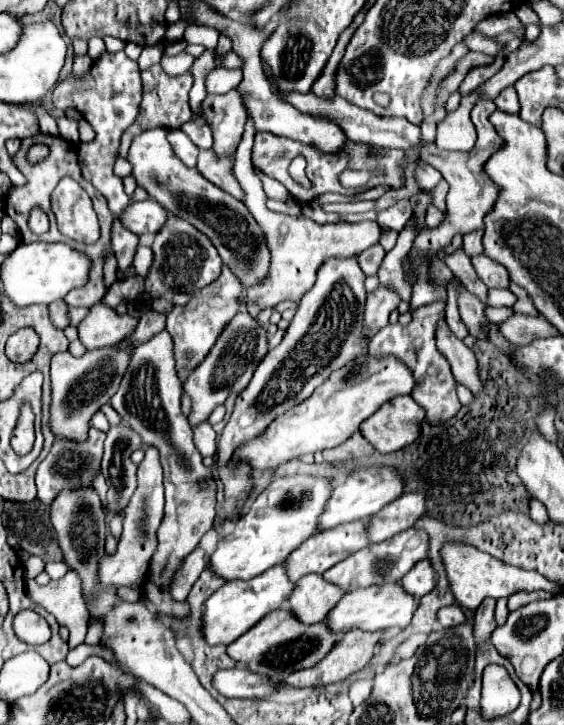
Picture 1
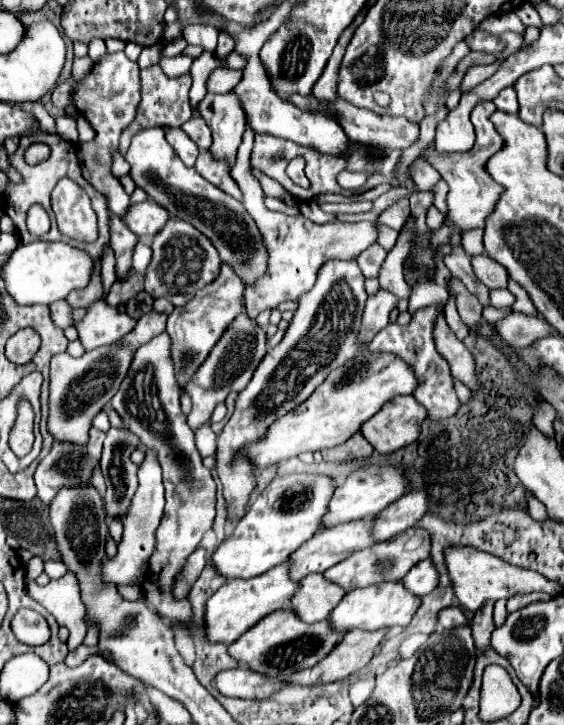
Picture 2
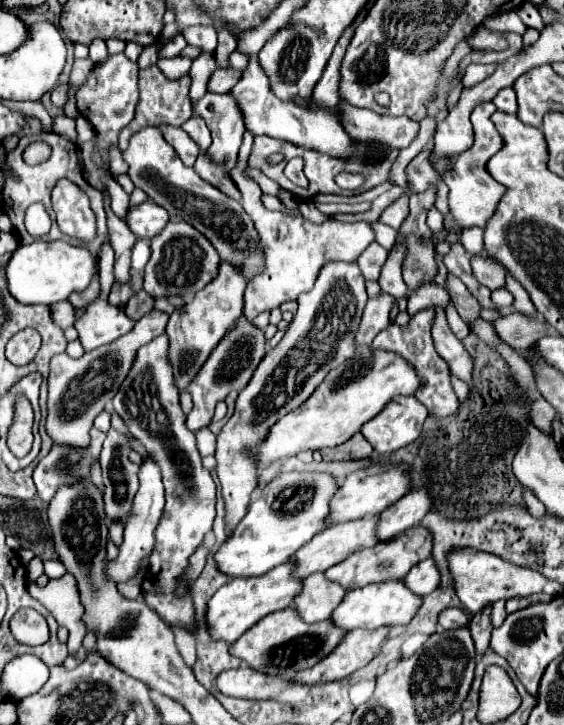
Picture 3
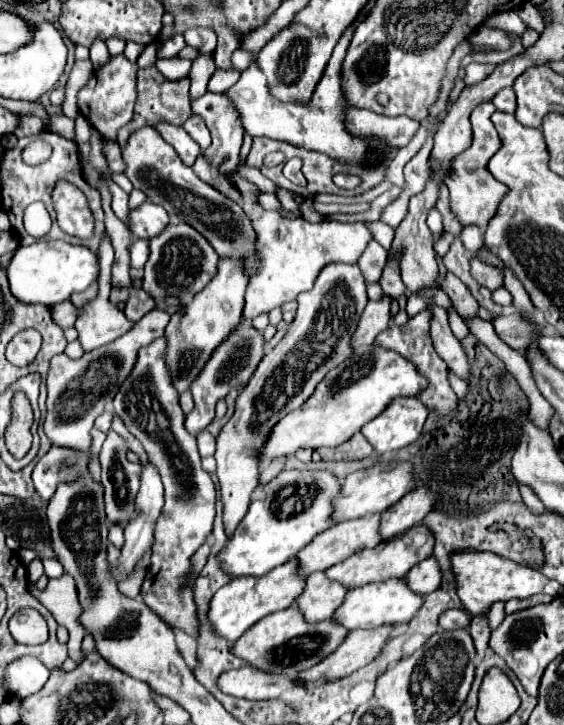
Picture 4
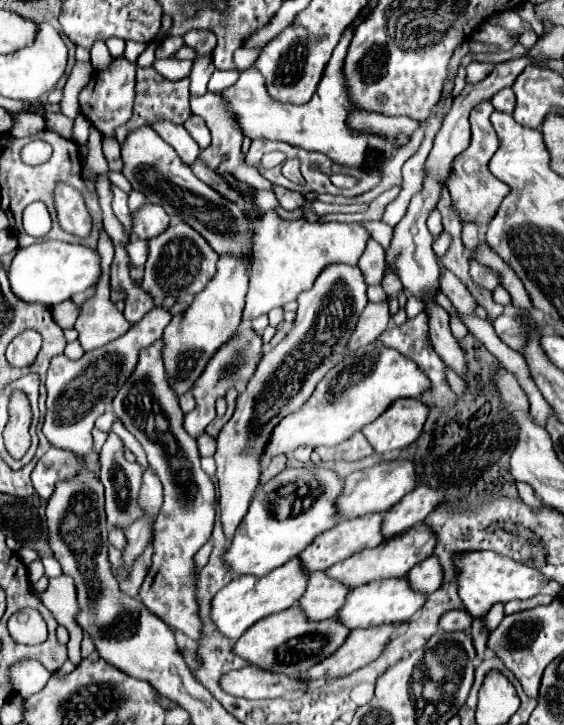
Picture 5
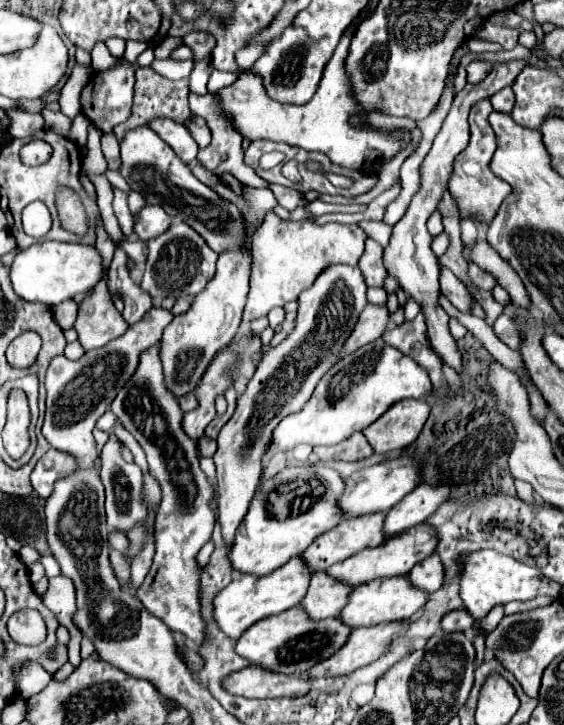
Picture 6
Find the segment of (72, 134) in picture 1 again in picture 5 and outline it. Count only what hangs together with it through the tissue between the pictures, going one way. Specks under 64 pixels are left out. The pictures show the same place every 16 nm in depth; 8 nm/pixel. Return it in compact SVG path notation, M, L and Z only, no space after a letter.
M46 112L46 128L52 132L58 132L64 138L72 138L72 128L74 128L74 120L66 118L64 114L52 114Z

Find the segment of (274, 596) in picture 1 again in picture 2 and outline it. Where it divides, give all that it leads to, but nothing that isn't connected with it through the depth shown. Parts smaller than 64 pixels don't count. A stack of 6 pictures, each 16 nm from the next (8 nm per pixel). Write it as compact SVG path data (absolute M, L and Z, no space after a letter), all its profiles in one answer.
M286 564L270 568L268 572L252 578L252 580L228 580L218 592L214 592L204 610L204 630L210 644L232 644L246 630L250 630L258 620L266 614L280 610L288 604L292 592L296 590L296 582L288 578Z

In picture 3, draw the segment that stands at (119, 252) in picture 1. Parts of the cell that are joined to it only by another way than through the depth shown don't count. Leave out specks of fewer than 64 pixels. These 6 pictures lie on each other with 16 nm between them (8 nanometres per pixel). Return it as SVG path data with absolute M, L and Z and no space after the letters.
M102 192L104 196L104 205L107 213L108 234L110 234L110 244L116 252L116 264L114 264L114 276L116 282L124 284L130 278L130 256L132 256L132 248L136 244L136 236L130 232L130 228L122 222L109 207L110 198L106 192Z

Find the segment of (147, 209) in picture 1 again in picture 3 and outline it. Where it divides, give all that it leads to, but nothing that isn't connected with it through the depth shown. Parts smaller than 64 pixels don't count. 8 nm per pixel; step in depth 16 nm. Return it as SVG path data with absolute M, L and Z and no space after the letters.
M146 200L138 206L132 206L124 222L138 238L142 238L142 236L156 236L166 226L168 218L170 216L164 208L160 208L152 200Z

